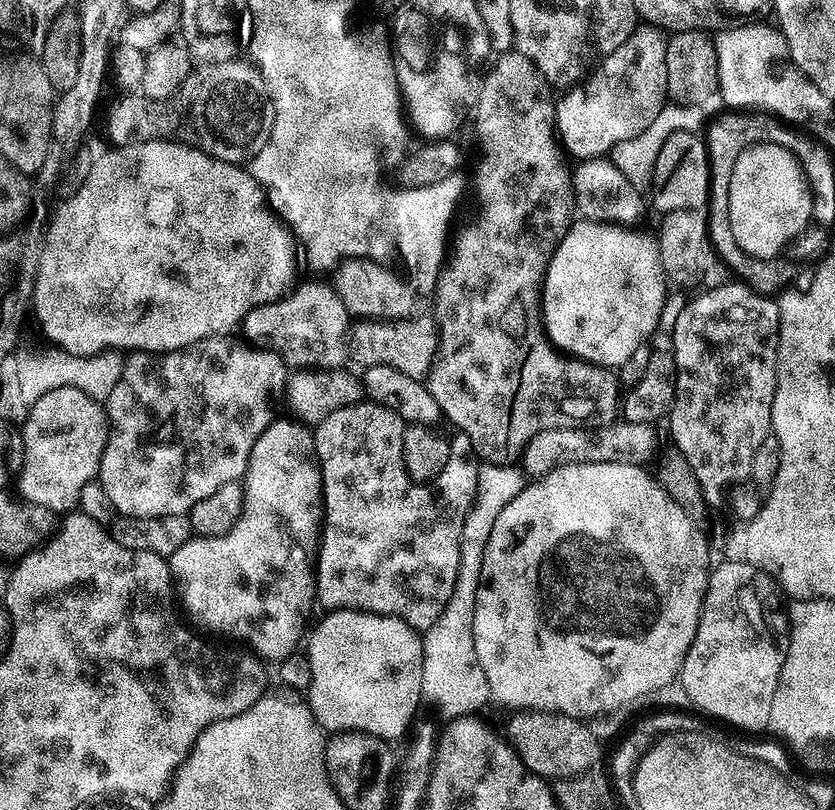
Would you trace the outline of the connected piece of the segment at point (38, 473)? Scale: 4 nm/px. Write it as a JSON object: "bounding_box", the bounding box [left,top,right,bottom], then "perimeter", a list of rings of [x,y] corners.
{"bounding_box":[20,386,108,514],"perimeter":[[[70,386],[50,390],[42,394],[27,409],[28,417],[24,420],[24,452],[28,457],[20,468],[20,480],[24,483],[27,503],[37,504],[53,514],[67,514],[77,507],[80,495],[88,483],[97,479],[100,470],[100,459],[108,441],[108,413],[105,405],[99,400],[82,394]]]}

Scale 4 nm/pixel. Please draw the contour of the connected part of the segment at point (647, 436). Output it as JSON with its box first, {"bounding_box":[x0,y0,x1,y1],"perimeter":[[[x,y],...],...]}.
{"bounding_box":[522,418,656,478],"perimeter":[[[620,418],[606,426],[597,428],[555,428],[542,430],[530,438],[524,448],[522,467],[529,477],[539,478],[550,474],[555,468],[575,464],[597,464],[618,462],[619,464],[647,465],[656,452],[656,431],[650,424],[639,424]]]}

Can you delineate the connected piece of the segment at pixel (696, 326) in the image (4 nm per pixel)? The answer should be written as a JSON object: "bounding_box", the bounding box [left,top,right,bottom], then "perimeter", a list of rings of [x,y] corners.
{"bounding_box":[666,282,780,502],"perimeter":[[[739,282],[732,284],[720,284],[701,296],[696,296],[685,303],[683,310],[678,314],[678,322],[674,322],[674,338],[672,339],[671,354],[676,360],[676,397],[672,403],[672,409],[668,411],[666,425],[672,435],[675,451],[690,462],[690,470],[694,470],[694,478],[704,491],[705,501],[712,502],[720,496],[720,491],[727,486],[747,481],[752,475],[752,463],[754,462],[754,450],[762,446],[762,442],[772,431],[772,403],[774,402],[774,390],[776,389],[776,351],[778,350],[778,338],[780,337],[780,305],[775,299],[759,296],[752,288]]]}

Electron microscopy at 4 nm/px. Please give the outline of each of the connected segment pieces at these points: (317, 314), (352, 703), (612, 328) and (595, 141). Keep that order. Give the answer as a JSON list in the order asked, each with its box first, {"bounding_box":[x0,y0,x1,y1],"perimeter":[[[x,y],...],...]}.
[{"bounding_box":[242,280,350,370],"perimeter":[[[312,280],[309,284],[297,283],[295,287],[291,289],[287,294],[280,297],[279,300],[270,302],[269,304],[263,304],[258,306],[254,310],[250,310],[250,314],[246,314],[242,321],[242,329],[249,336],[247,339],[252,341],[255,345],[263,346],[272,349],[284,359],[285,365],[291,366],[296,370],[331,370],[334,368],[339,368],[346,360],[346,335],[350,327],[350,313],[346,310],[346,306],[342,306],[342,298],[338,298],[336,291],[329,283],[324,282],[324,284],[319,284],[318,281]]]},{"bounding_box":[306,610,424,742],"perimeter":[[[332,610],[327,613],[328,617],[317,626],[307,637],[308,648],[306,655],[310,662],[310,686],[306,693],[306,703],[312,709],[312,716],[325,733],[335,734],[337,732],[365,732],[371,736],[377,736],[385,742],[393,742],[412,724],[416,716],[416,710],[422,705],[422,658],[424,657],[424,641],[417,629],[409,626],[406,621],[397,616],[380,616],[376,612],[354,612],[351,610]]]},{"bounding_box":[542,219,669,369],"perimeter":[[[577,219],[554,250],[544,275],[542,293],[542,319],[548,339],[561,352],[584,360],[588,364],[601,364],[604,368],[619,369],[638,350],[656,335],[662,306],[669,299],[669,281],[660,264],[660,246],[655,235],[647,236],[636,226],[599,224],[597,220]]]},{"bounding_box":[556,25,668,159],"perimeter":[[[637,25],[629,38],[626,38],[618,49],[611,51],[598,63],[598,68],[591,71],[582,86],[569,87],[556,103],[556,133],[561,147],[581,159],[597,159],[611,153],[619,142],[636,137],[654,122],[668,100],[668,79],[666,78],[665,35],[651,25]]]}]

